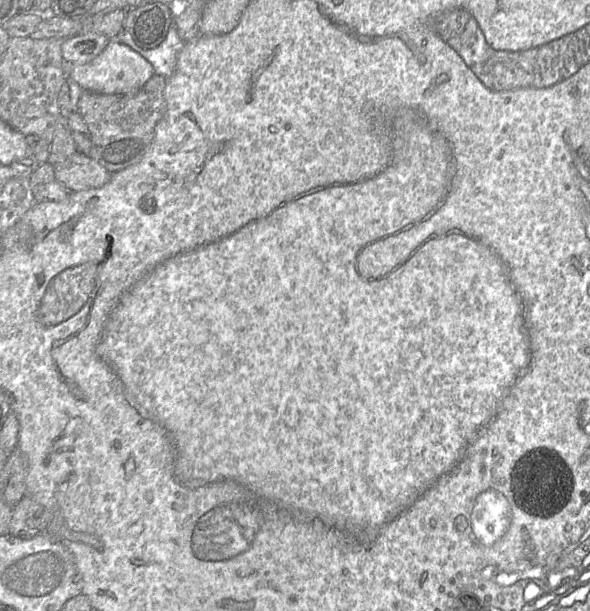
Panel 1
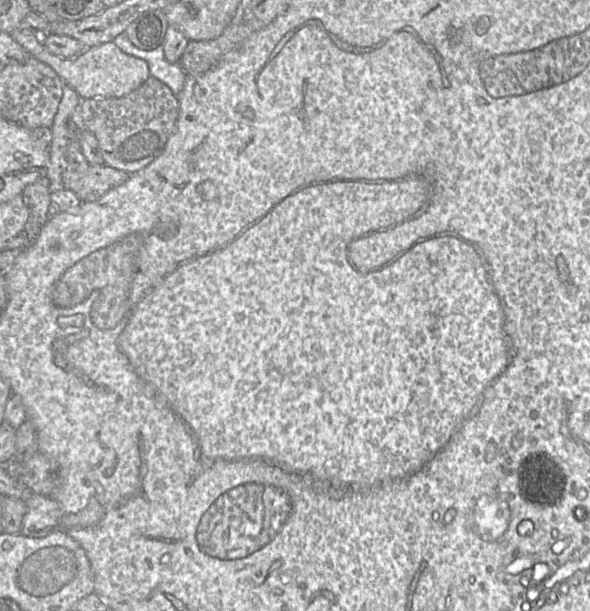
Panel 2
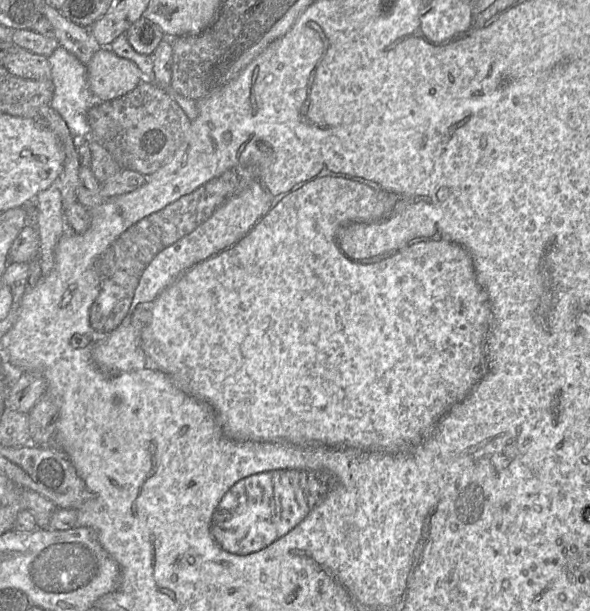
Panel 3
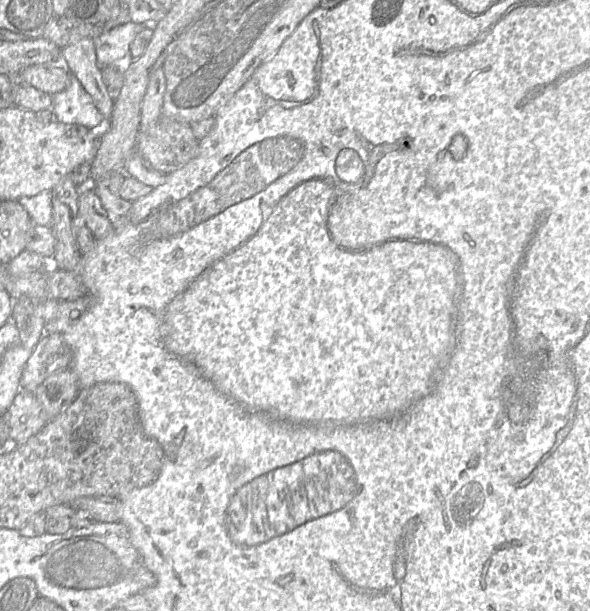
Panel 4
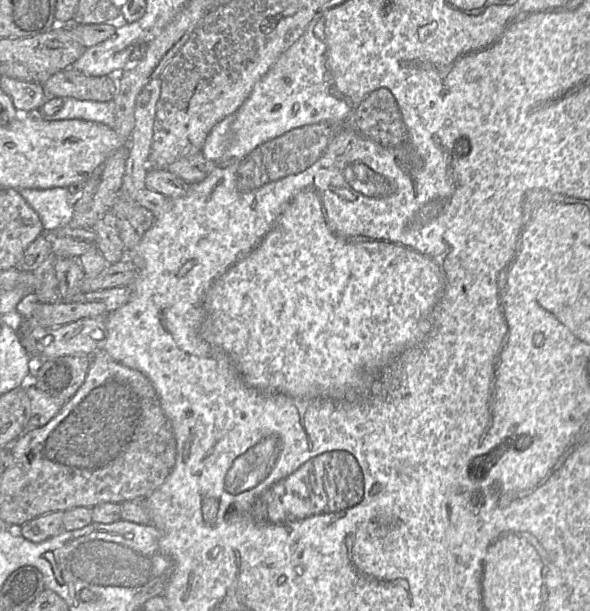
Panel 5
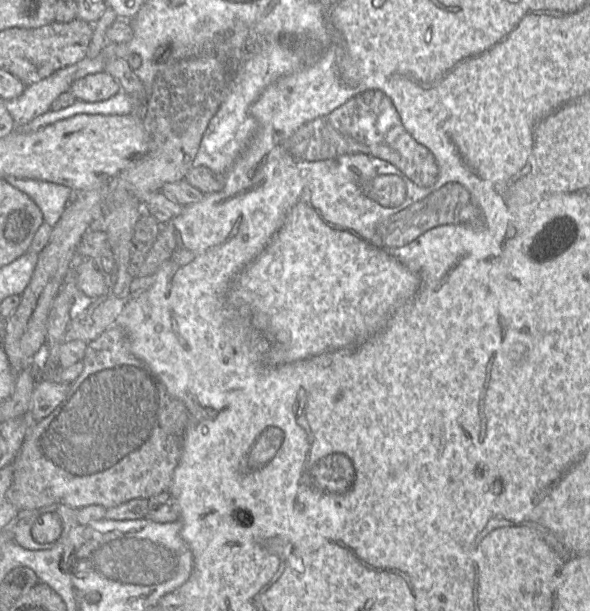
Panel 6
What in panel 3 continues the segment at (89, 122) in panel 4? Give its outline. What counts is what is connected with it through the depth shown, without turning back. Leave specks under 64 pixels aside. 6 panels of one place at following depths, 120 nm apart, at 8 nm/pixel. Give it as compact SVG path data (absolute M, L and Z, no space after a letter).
M57 47L48 57L51 67L51 80L54 93L50 105L66 122L71 135L80 137L89 135L91 127L87 121L87 112L96 103L96 99L89 88L86 65L82 64L72 53L64 47Z

